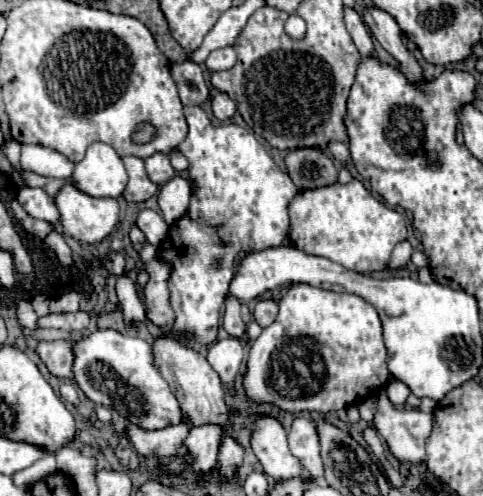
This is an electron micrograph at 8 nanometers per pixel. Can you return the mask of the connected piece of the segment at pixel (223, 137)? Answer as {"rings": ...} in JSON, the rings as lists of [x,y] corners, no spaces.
{"rings":[[[184,107],[184,115],[190,131],[178,149],[190,159],[192,197],[188,211],[174,225],[180,229],[180,257],[160,259],[172,267],[168,289],[176,315],[174,329],[210,345],[218,337],[220,307],[242,255],[288,241],[288,203],[298,189],[244,127],[234,123],[214,127],[202,107]]]}

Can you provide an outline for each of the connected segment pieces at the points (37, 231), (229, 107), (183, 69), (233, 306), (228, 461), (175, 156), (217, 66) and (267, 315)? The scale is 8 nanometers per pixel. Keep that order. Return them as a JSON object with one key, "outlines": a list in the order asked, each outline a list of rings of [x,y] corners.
{"outlines":[[[[14,201],[12,203],[12,209],[14,209],[14,215],[16,215],[16,219],[24,225],[24,229],[28,231],[28,233],[32,233],[32,235],[38,236],[41,239],[44,239],[48,233],[55,229],[55,227],[42,220],[32,219],[22,207],[20,207],[20,203],[18,201]]],[[[218,93],[212,97],[212,113],[216,119],[226,121],[236,113],[236,103],[226,93]]],[[[188,59],[184,63],[172,65],[172,79],[178,87],[182,105],[202,105],[208,99],[210,89],[200,65]]],[[[232,295],[226,299],[226,311],[224,311],[224,329],[232,337],[242,337],[246,333],[246,325],[240,319],[240,301]]],[[[224,435],[222,443],[220,443],[220,453],[218,453],[218,461],[220,461],[220,471],[224,477],[230,477],[236,473],[238,465],[242,463],[242,447],[238,445],[238,441],[234,437]]],[[[174,149],[170,153],[170,165],[176,169],[176,173],[182,173],[182,171],[188,169],[188,159],[178,149]]],[[[234,47],[216,49],[206,59],[208,71],[226,71],[226,69],[234,67],[234,63],[236,63],[236,51],[234,51]]],[[[258,301],[254,309],[254,319],[260,327],[268,327],[278,315],[278,305],[274,301]]]]}

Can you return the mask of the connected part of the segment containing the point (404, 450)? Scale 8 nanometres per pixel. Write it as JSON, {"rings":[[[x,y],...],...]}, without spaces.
{"rings":[[[380,391],[380,395],[376,393],[374,401],[376,401],[376,413],[374,413],[374,421],[372,423],[374,423],[376,431],[386,439],[392,455],[398,461],[408,461],[408,463],[420,463],[420,461],[424,461],[426,459],[424,447],[426,447],[428,437],[432,435],[434,415],[422,413],[420,409],[396,409],[390,403],[386,391]]]}

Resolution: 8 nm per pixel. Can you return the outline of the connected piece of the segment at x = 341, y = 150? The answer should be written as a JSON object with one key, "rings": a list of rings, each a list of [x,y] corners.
{"rings":[[[330,143],[328,153],[330,153],[336,161],[340,161],[340,163],[346,163],[346,161],[350,159],[350,149],[348,149],[346,143]]]}

